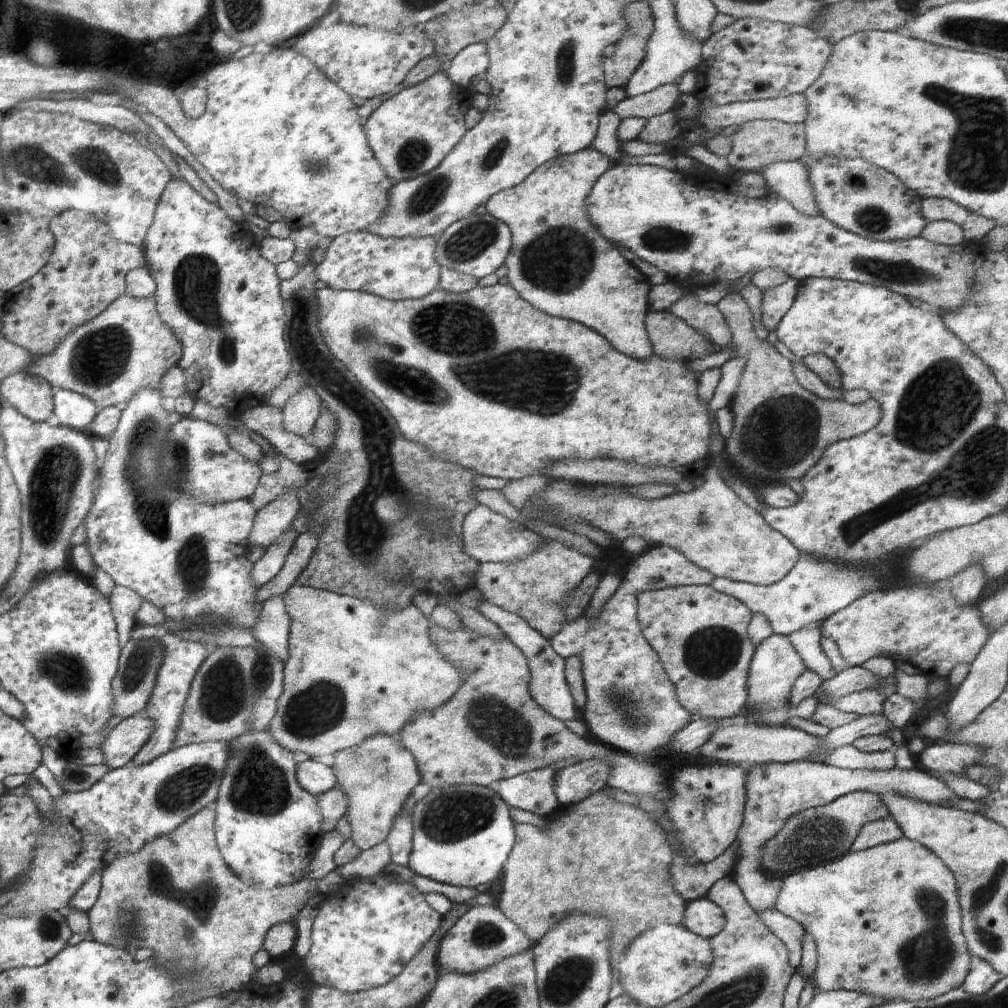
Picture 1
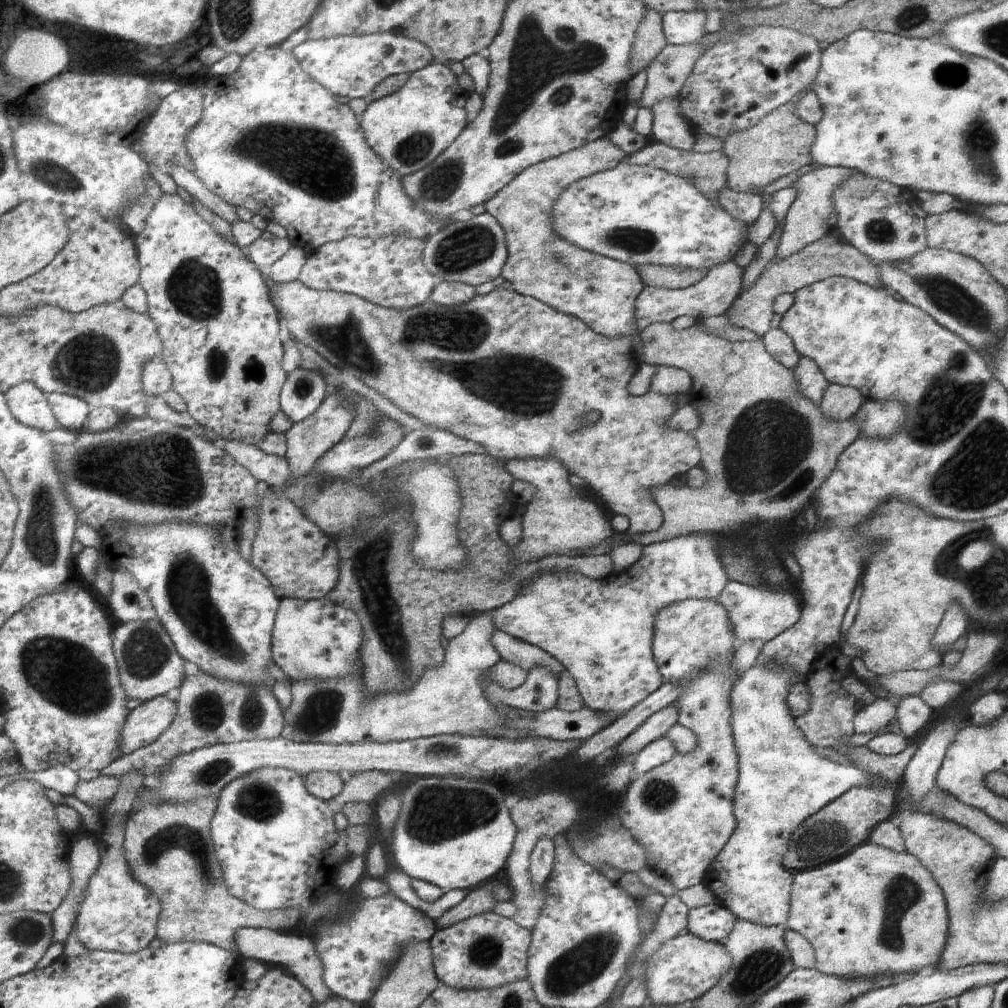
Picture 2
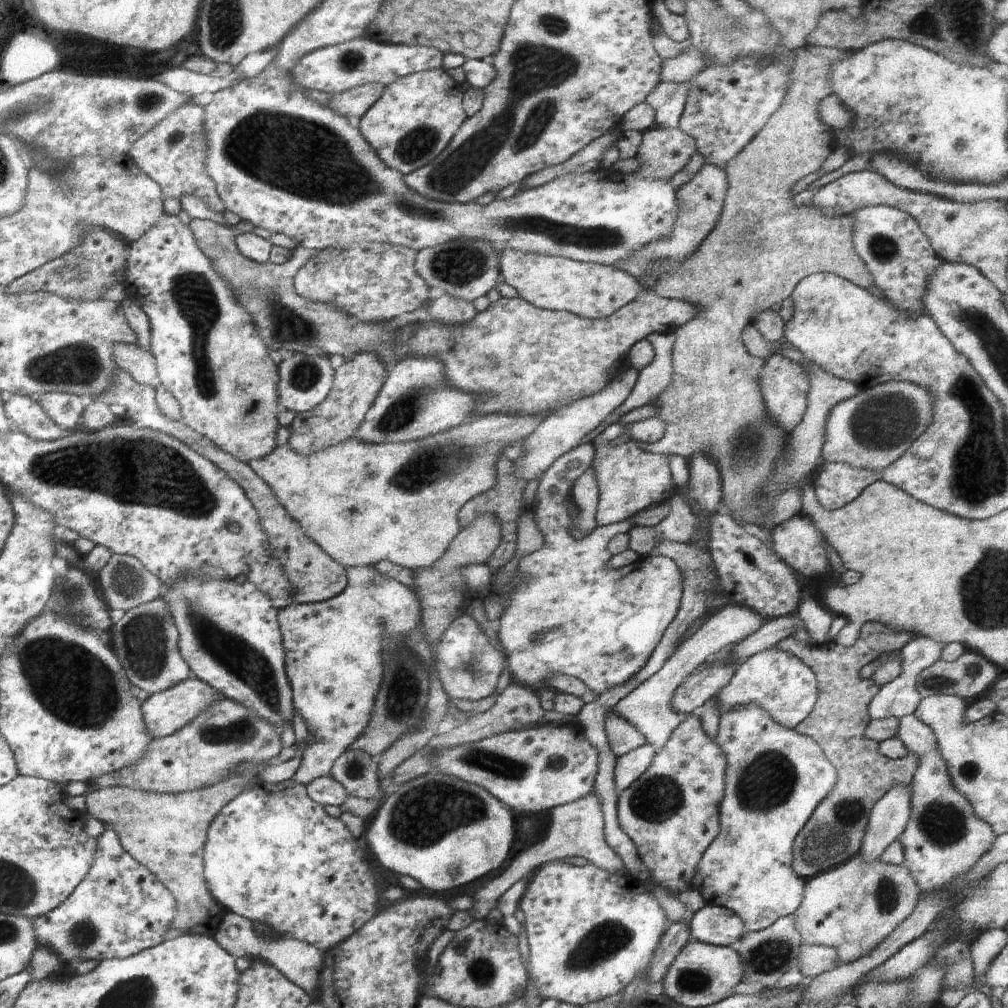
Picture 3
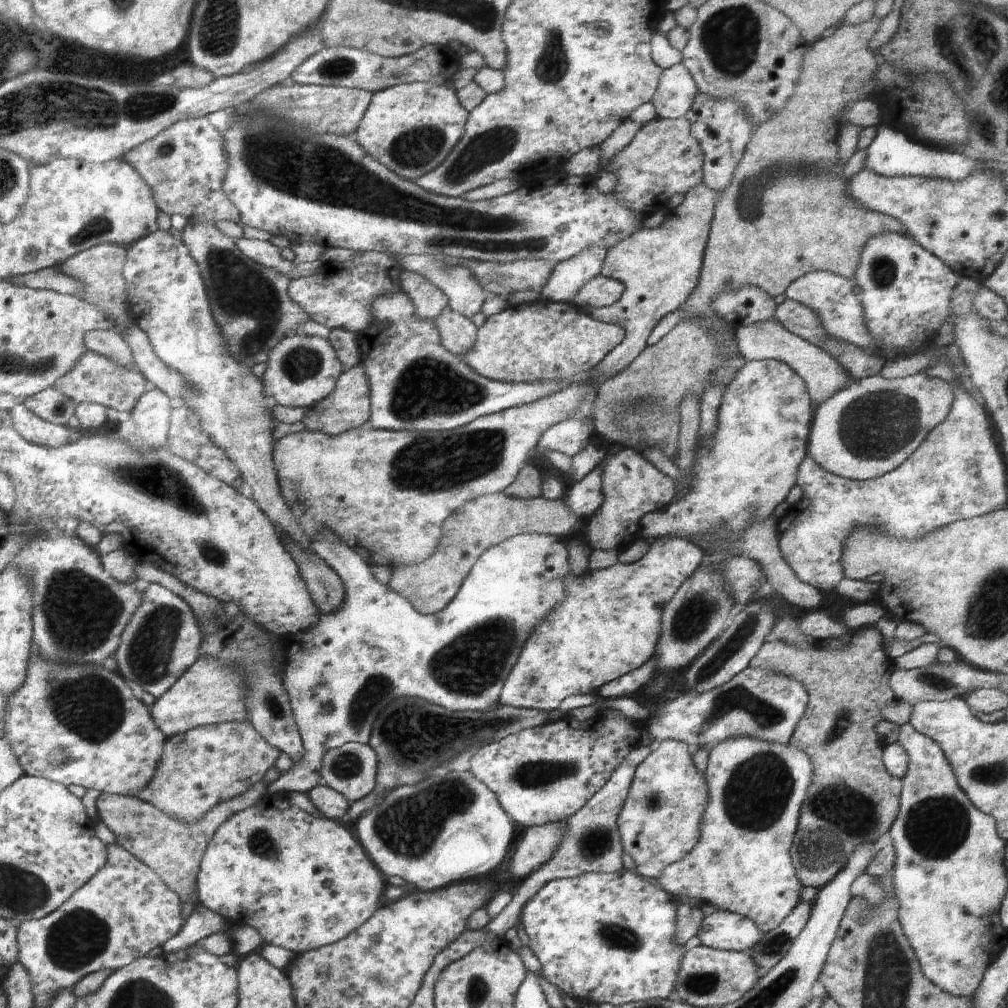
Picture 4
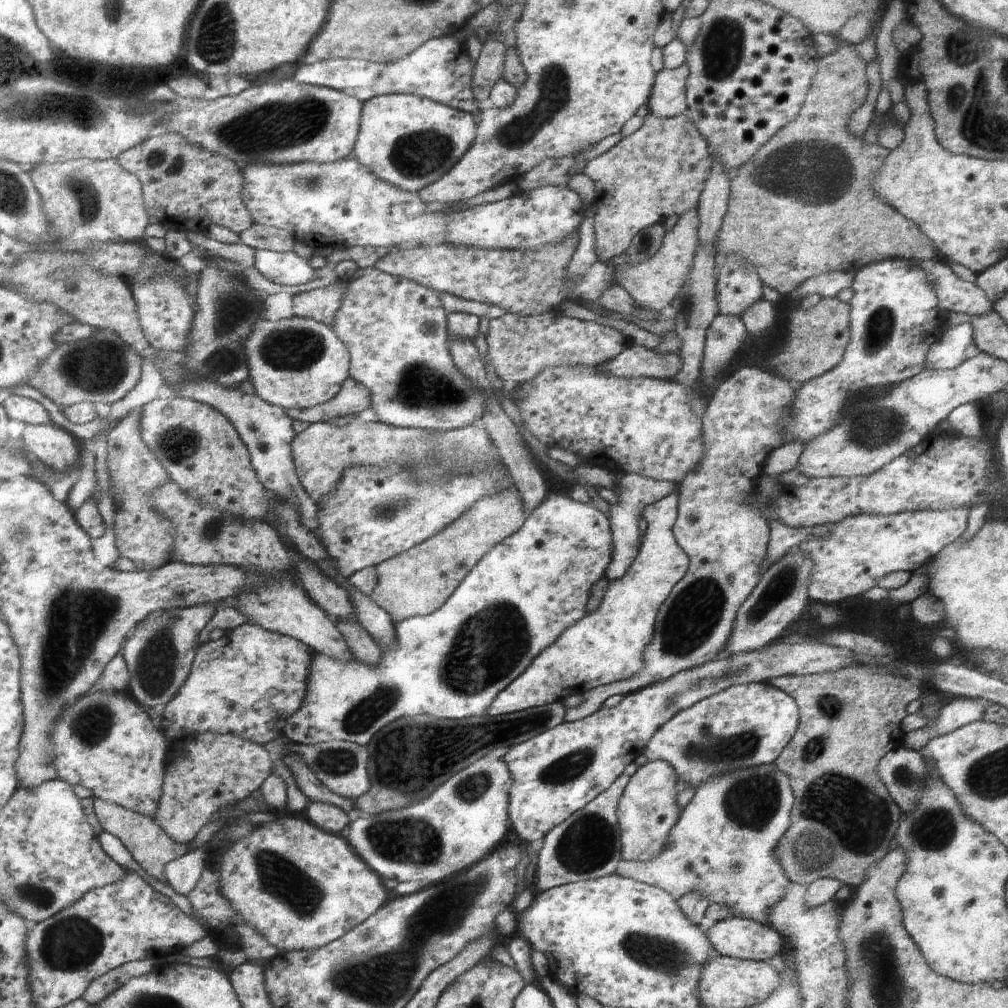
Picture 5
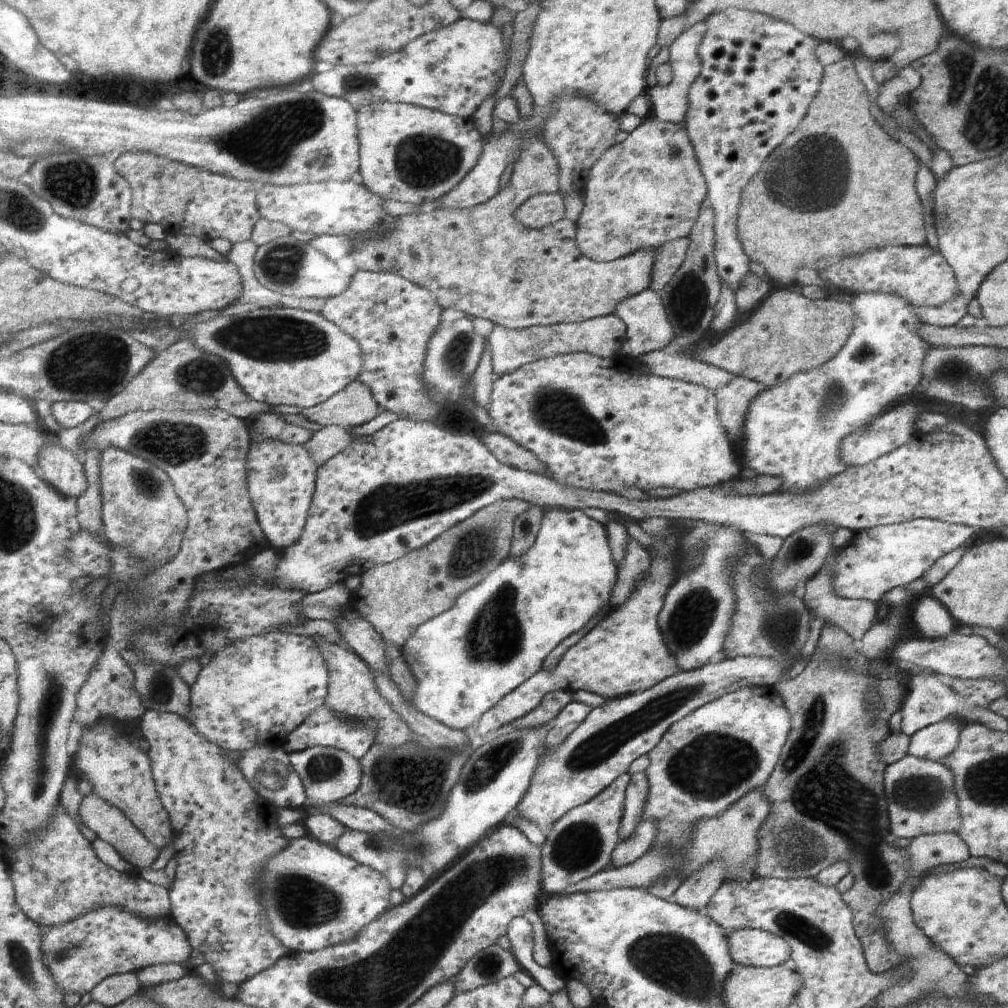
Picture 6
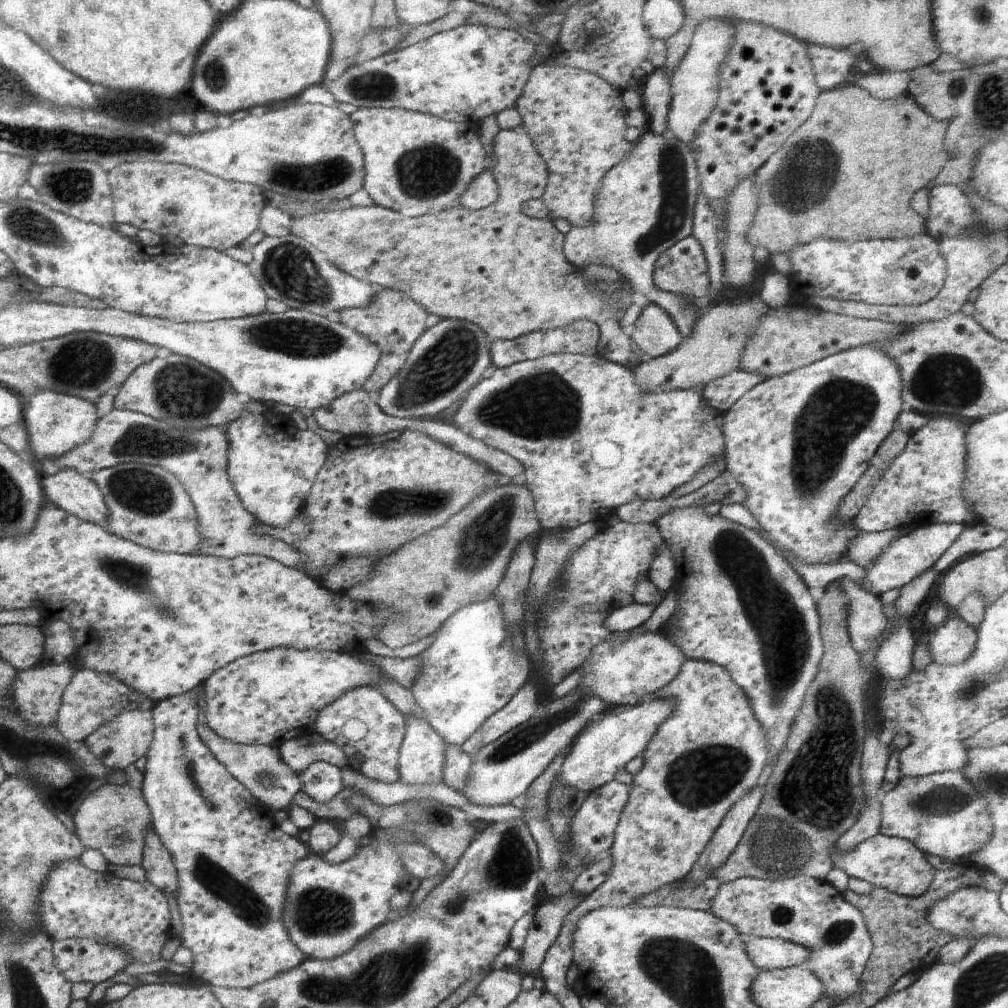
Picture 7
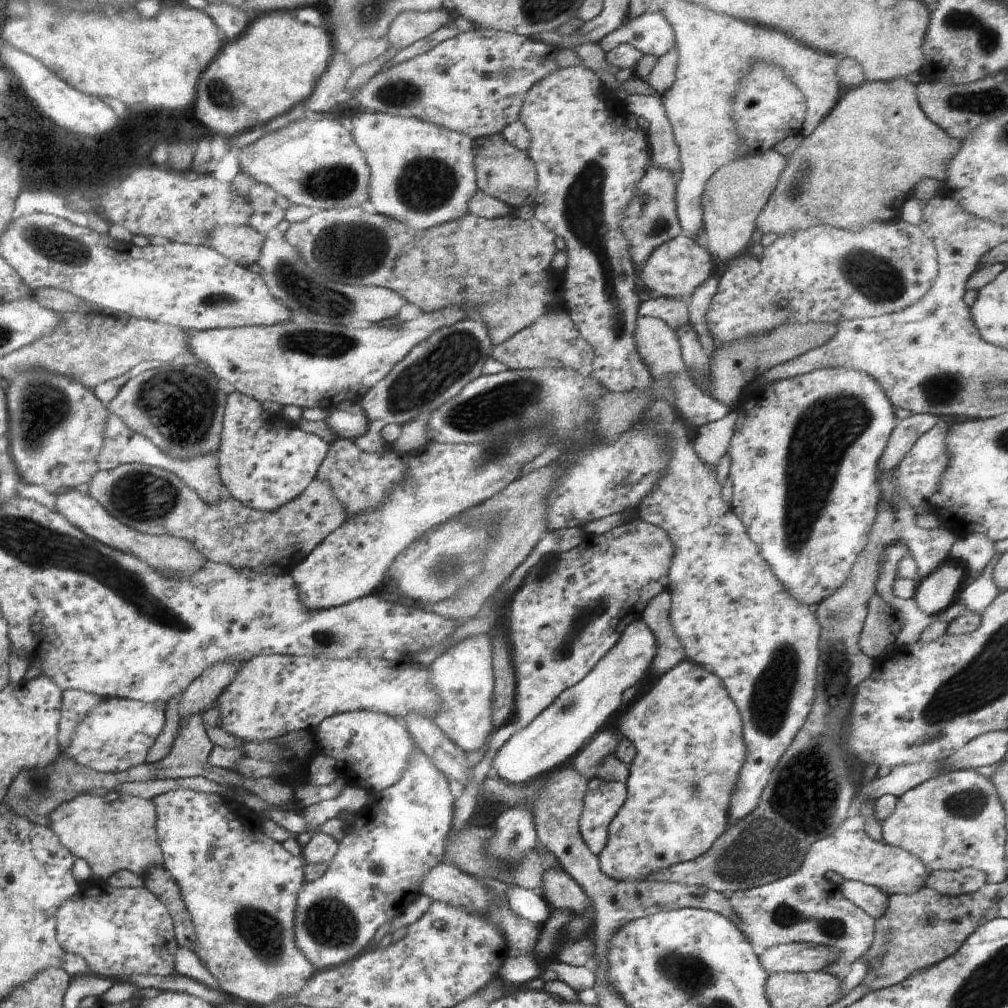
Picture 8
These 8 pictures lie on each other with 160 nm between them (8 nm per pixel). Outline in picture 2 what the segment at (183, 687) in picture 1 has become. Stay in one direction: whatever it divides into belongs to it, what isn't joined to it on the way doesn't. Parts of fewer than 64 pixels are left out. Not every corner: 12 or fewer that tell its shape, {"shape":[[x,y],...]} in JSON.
{"shape":[[119,780],[99,863],[73,932],[90,951],[137,953],[157,937],[161,898],[133,877],[126,802]]}

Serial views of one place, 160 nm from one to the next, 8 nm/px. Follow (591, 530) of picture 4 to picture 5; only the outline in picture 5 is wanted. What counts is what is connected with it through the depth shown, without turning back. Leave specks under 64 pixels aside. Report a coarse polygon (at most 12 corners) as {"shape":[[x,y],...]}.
{"shape":[[622,475],[610,505],[613,562],[605,577],[625,576],[640,552],[638,516],[678,484]]}

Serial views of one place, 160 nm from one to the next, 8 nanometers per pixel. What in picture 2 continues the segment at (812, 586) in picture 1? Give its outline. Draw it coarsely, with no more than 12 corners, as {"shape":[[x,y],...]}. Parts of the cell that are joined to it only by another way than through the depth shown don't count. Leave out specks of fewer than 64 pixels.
{"shape":[[730,580],[717,600],[736,644],[772,641],[798,622],[787,586]]}

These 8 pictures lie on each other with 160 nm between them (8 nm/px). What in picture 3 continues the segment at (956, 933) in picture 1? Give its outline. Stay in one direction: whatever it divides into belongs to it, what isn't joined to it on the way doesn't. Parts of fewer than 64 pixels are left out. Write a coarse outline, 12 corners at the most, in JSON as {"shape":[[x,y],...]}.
{"shape":[[859,854],[805,881],[804,944],[838,964],[880,944],[920,893]]}

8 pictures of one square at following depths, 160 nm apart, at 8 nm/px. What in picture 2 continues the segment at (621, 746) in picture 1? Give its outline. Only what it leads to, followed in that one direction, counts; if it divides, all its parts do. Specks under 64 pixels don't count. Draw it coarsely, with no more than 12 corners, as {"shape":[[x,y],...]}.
{"shape":[[721,537],[643,546],[592,579],[544,571],[491,612],[541,648],[589,709],[664,684],[655,616],[716,599]]}

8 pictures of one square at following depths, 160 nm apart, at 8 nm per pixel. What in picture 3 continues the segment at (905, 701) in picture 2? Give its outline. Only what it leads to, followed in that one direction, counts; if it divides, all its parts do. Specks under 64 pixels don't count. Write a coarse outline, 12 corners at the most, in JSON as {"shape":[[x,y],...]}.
{"shape":[[916,715],[896,738],[919,758],[898,840],[920,893],[975,870],[997,834],[953,787]]}

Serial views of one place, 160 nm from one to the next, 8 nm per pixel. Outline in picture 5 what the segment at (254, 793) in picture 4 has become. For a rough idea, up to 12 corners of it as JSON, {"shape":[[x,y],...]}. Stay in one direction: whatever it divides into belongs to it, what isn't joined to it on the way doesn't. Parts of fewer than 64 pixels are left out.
{"shape":[[93,797],[107,833],[152,877],[186,854],[155,819]]}

